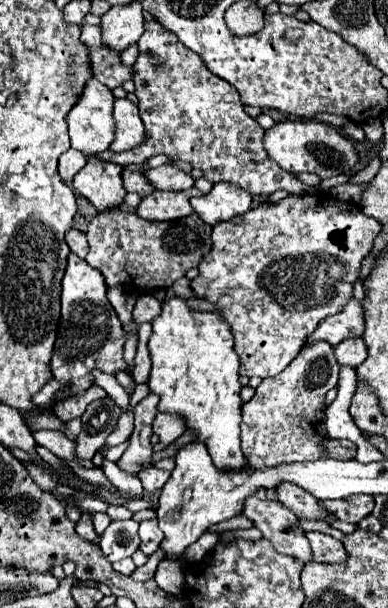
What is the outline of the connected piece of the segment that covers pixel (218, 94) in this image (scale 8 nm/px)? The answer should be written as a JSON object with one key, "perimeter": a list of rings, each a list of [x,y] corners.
{"perimeter":[[[155,19],[145,21],[145,33],[141,35],[137,45],[139,45],[139,57],[133,65],[133,83],[135,83],[135,95],[139,99],[139,115],[145,125],[147,137],[143,139],[143,143],[139,143],[131,151],[123,151],[123,153],[103,151],[97,155],[99,159],[103,159],[103,161],[107,159],[107,161],[113,161],[119,165],[131,165],[131,163],[143,163],[145,159],[149,159],[153,155],[167,155],[173,161],[185,161],[193,169],[203,171],[203,177],[211,183],[229,181],[229,183],[243,187],[245,191],[249,191],[253,195],[271,195],[271,193],[283,189],[289,195],[299,197],[299,195],[307,195],[307,193],[315,191],[311,185],[303,183],[295,175],[279,169],[267,157],[267,153],[263,149],[263,141],[261,141],[263,129],[253,117],[249,117],[245,113],[241,99],[239,99],[239,91],[231,83],[227,83],[221,77],[217,77],[215,73],[211,73],[203,65],[203,59],[197,53],[193,53],[191,49],[187,49],[171,31],[163,29],[163,25],[159,25],[159,21],[155,21]]]}

